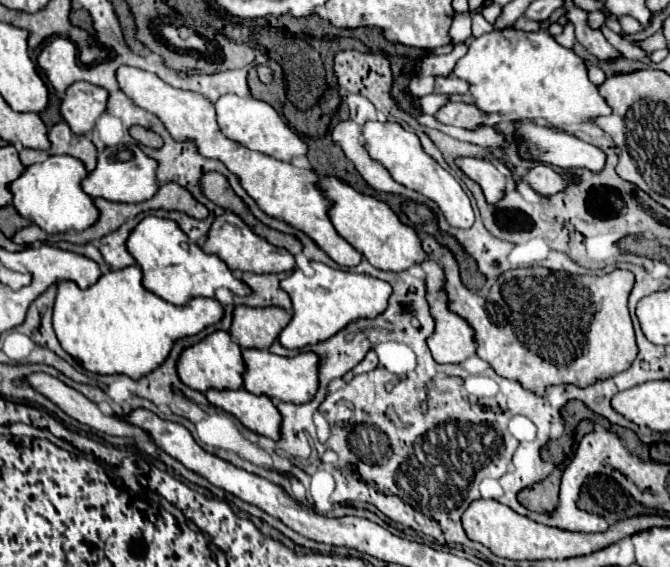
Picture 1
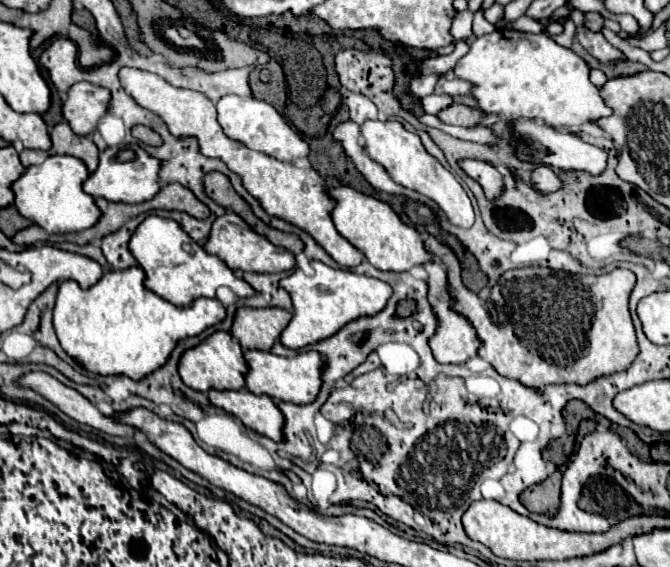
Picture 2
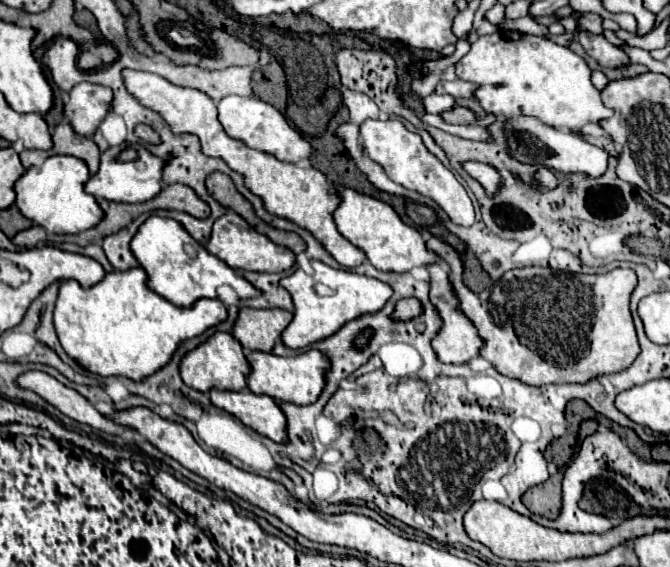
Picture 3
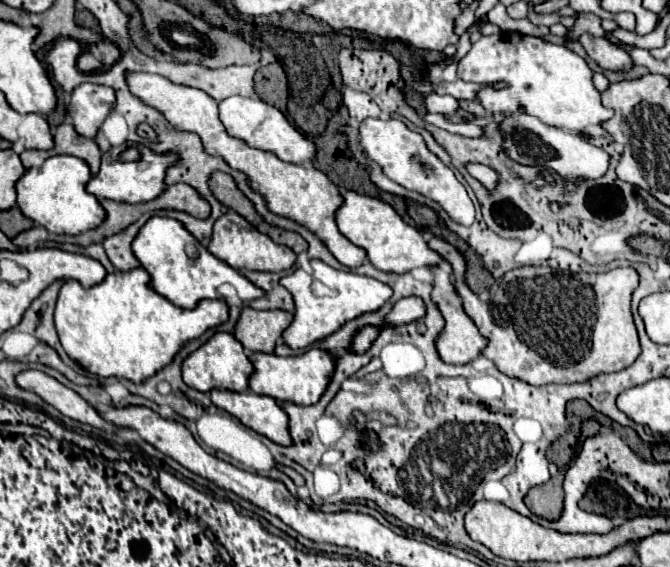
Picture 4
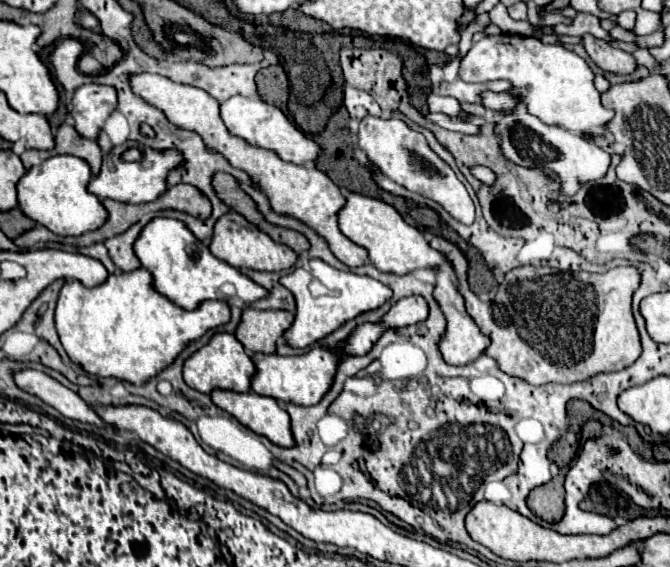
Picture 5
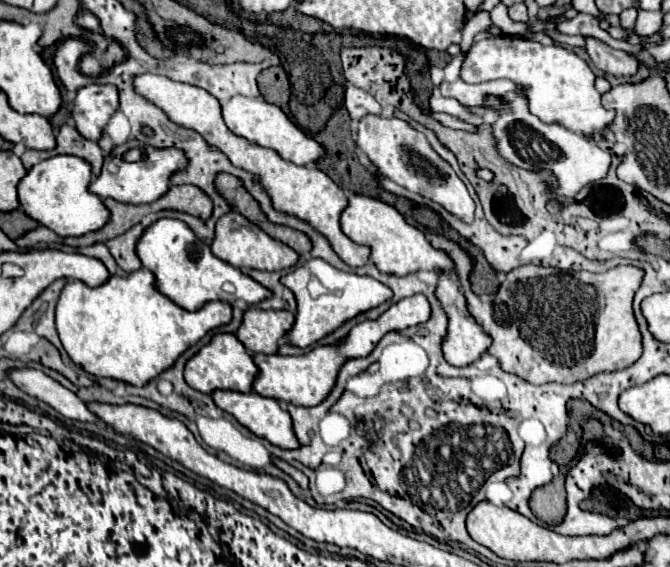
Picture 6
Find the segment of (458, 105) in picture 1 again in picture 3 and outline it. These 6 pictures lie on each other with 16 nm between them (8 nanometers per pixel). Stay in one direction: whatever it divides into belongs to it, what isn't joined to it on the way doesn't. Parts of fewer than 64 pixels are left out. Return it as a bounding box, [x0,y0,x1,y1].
[442,106,478,124]

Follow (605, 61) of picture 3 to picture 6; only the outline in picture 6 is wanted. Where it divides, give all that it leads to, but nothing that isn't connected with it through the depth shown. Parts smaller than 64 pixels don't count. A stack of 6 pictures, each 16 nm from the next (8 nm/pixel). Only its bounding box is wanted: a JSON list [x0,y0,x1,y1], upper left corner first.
[586,36,640,78]

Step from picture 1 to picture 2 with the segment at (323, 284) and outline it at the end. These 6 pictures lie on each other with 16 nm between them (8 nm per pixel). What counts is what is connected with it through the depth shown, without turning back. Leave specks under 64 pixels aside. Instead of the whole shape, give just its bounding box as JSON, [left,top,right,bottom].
[280,260,392,348]

